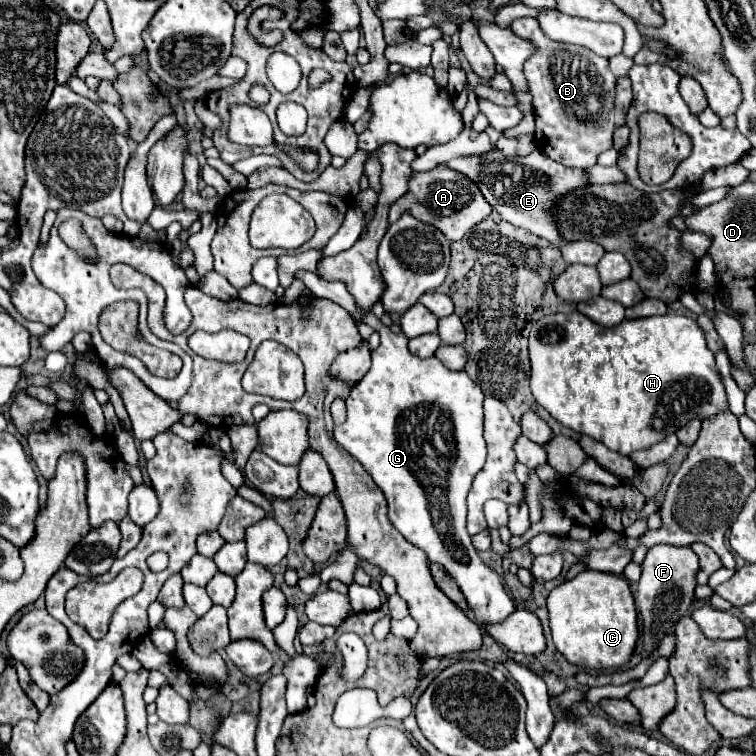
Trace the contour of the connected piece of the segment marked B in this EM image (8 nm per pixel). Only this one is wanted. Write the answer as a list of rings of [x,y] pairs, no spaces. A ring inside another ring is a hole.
[[[517,18],[511,22],[511,30],[527,40],[533,40],[539,48],[535,56],[531,56],[525,66],[525,78],[529,82],[529,90],[533,96],[535,108],[535,144],[539,150],[549,154],[555,162],[573,168],[591,168],[597,162],[597,156],[613,146],[613,100],[615,100],[615,82],[617,78],[609,70],[609,60],[573,44],[561,44],[545,38],[535,18]]]

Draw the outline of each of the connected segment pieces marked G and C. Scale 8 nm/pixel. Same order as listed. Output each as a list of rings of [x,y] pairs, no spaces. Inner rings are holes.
[[[297,272],[297,278],[303,278],[305,286],[319,298],[327,298],[337,302],[339,306],[343,306],[351,316],[357,316],[357,320],[361,318],[365,324],[369,324],[379,336],[381,336],[381,344],[377,350],[371,352],[371,370],[353,386],[349,398],[347,398],[347,420],[345,424],[335,426],[335,440],[353,456],[357,458],[365,470],[375,478],[375,484],[383,490],[387,504],[389,504],[389,518],[393,522],[393,526],[415,546],[419,546],[421,550],[425,550],[425,554],[429,556],[431,562],[437,562],[445,568],[445,572],[457,582],[457,586],[461,588],[469,610],[473,612],[473,618],[477,618],[475,622],[479,622],[481,626],[485,624],[497,624],[501,620],[505,620],[509,614],[515,612],[515,602],[511,600],[511,596],[505,592],[503,582],[499,578],[499,574],[487,566],[481,558],[479,552],[473,548],[471,538],[465,530],[465,516],[467,516],[467,494],[471,488],[471,482],[475,478],[475,474],[481,470],[481,466],[485,464],[485,440],[483,440],[483,392],[481,388],[467,376],[467,372],[451,372],[447,370],[435,356],[431,358],[419,358],[415,354],[411,354],[407,350],[407,342],[409,338],[401,332],[401,334],[393,334],[371,310],[359,310],[355,304],[355,298],[347,292],[345,284],[341,282],[329,282],[323,280],[313,272]],[[431,406],[439,406],[441,412],[449,414],[449,420],[453,422],[453,442],[455,442],[455,458],[449,464],[449,478],[445,482],[439,482],[441,472],[439,470],[429,470],[427,462],[429,458],[423,454],[421,450],[421,434],[417,434],[417,428],[421,426],[421,420],[425,416],[425,412]],[[441,520],[449,520],[449,532],[441,534],[437,530],[437,524]],[[447,540],[453,540],[457,546],[449,546]]]
[[[585,570],[551,590],[547,610],[553,642],[571,664],[591,670],[609,670],[621,668],[631,660],[639,638],[637,610],[629,584],[621,576]]]

